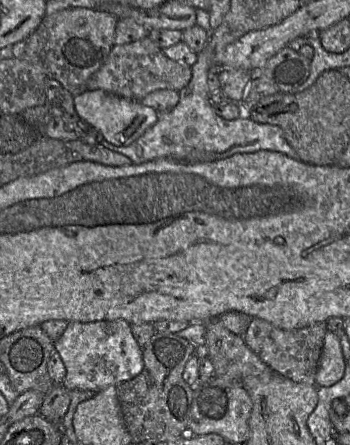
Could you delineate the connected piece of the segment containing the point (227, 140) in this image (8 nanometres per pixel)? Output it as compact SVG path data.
M207 45L197 54L197 60L191 71L192 78L189 84L179 91L179 102L172 111L158 113L157 122L128 146L115 146L104 139L108 150L128 157L135 165L159 158L170 158L185 163L212 162L238 153L254 153L262 150L281 152L291 159L299 159L279 126L257 123L245 114L235 120L225 120L215 113L207 90L207 79L210 74Z

